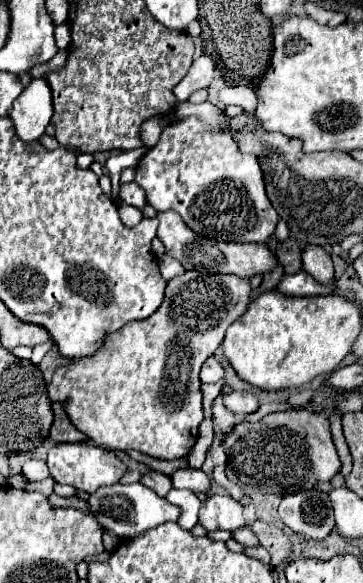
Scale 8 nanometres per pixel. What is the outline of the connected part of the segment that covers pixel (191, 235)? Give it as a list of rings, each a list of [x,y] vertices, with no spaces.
[[[159,212],[159,230],[157,236],[165,244],[165,252],[177,258],[185,270],[207,270],[213,274],[235,274],[239,278],[251,278],[255,274],[267,274],[277,266],[275,256],[267,248],[267,244],[251,244],[251,242],[219,242],[209,240],[195,234],[189,226],[185,226],[183,218],[177,212]]]

